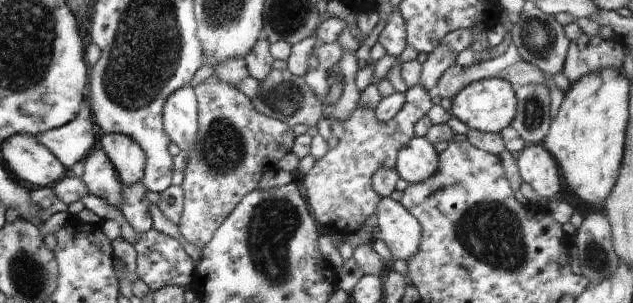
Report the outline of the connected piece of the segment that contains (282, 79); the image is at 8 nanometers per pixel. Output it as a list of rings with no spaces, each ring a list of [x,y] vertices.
[[[271,69],[269,76],[260,82],[261,84],[261,100],[257,98],[250,98],[253,108],[257,112],[263,112],[265,116],[277,118],[281,122],[285,122],[291,128],[297,124],[306,124],[309,126],[317,126],[321,118],[323,118],[322,106],[325,101],[323,98],[317,98],[313,94],[313,90],[308,88],[304,78],[293,76],[288,69],[278,70]]]

